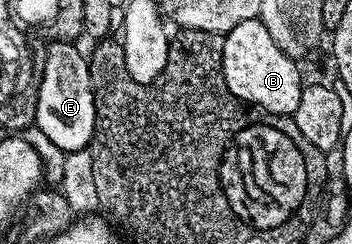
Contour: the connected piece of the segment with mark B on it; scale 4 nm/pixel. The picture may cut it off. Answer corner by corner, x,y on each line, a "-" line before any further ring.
259,18
242,20
238,28
234,28
228,34
224,35
224,51
222,52
222,68
226,76
226,88
234,97
252,108
259,108
261,111
269,114
278,114
281,116
295,115
300,99
302,81
300,82
300,70
297,59
291,58
288,54
274,44
274,36
266,32
266,24
262,24

